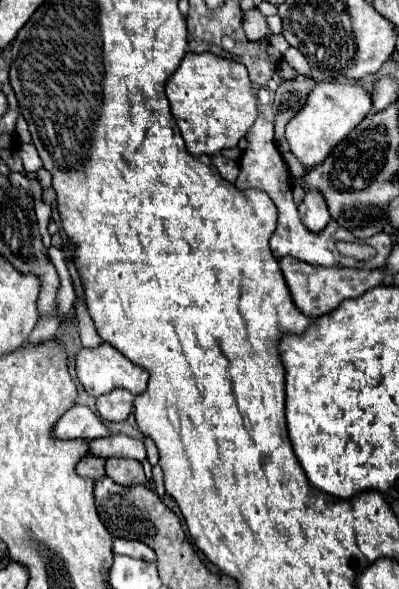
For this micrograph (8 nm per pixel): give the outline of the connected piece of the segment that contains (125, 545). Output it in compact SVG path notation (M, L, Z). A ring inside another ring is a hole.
M116 538L114 544L112 544L112 552L124 554L124 556L130 556L130 558L140 558L140 560L146 560L146 562L156 562L154 550L150 550L144 542L138 542L138 540Z

